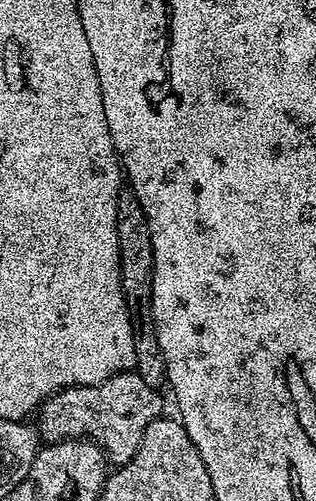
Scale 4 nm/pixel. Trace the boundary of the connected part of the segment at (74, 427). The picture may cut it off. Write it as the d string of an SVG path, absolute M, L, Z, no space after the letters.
M138 371L114 373L99 385L74 385L60 389L47 398L37 410L37 428L44 442L73 441L86 439L94 441L103 449L103 454L112 466L129 463L141 447L141 435L145 427L153 423L164 412L159 389L149 387Z

